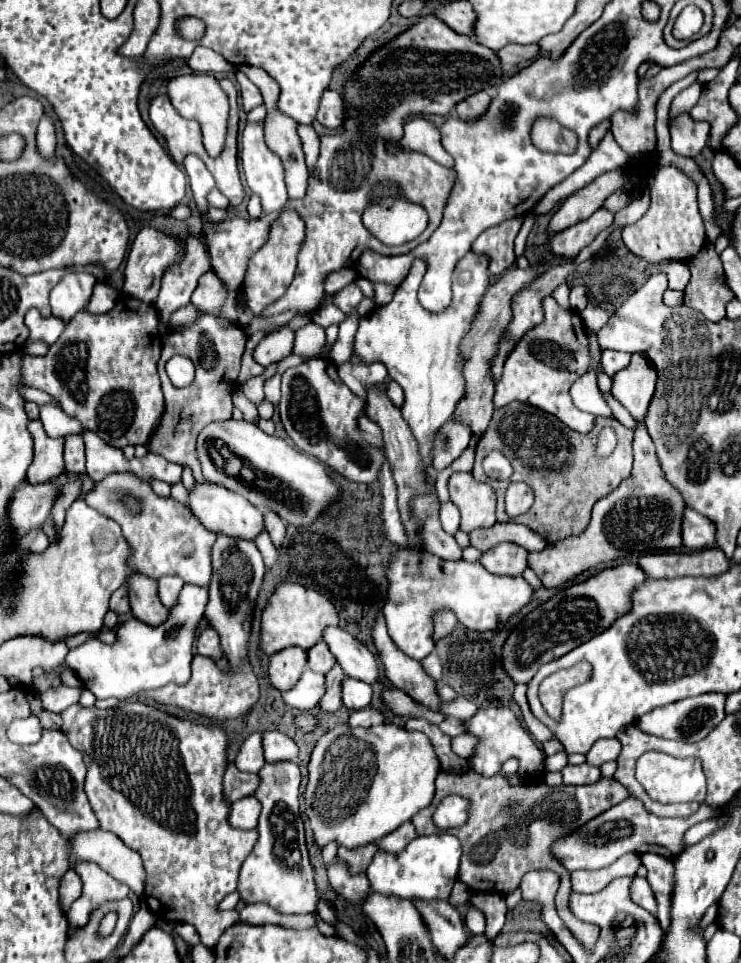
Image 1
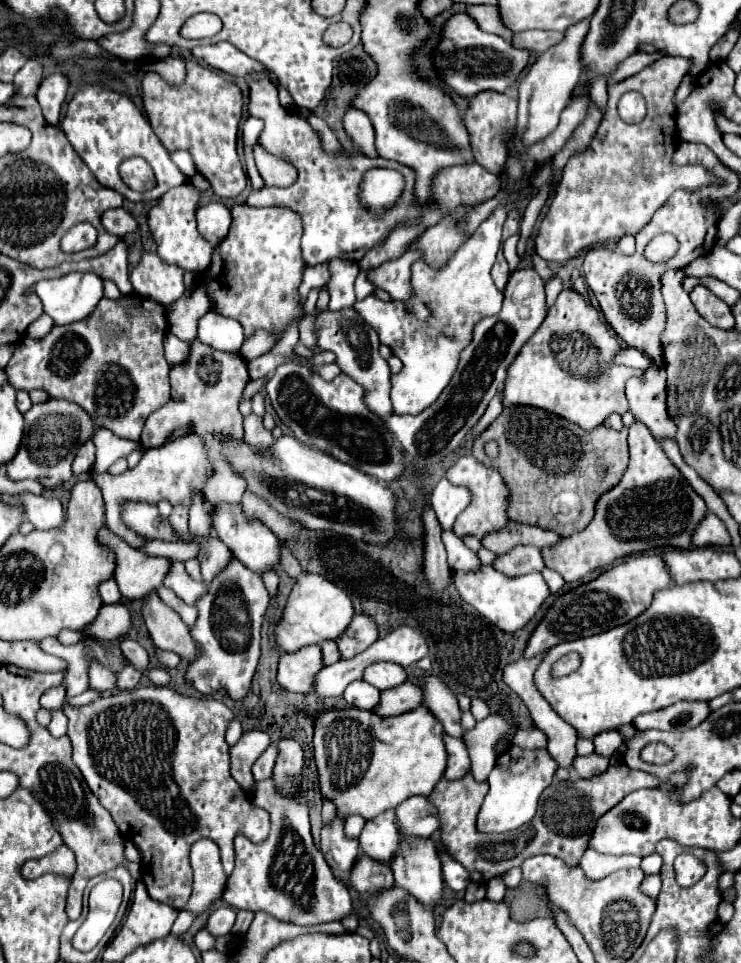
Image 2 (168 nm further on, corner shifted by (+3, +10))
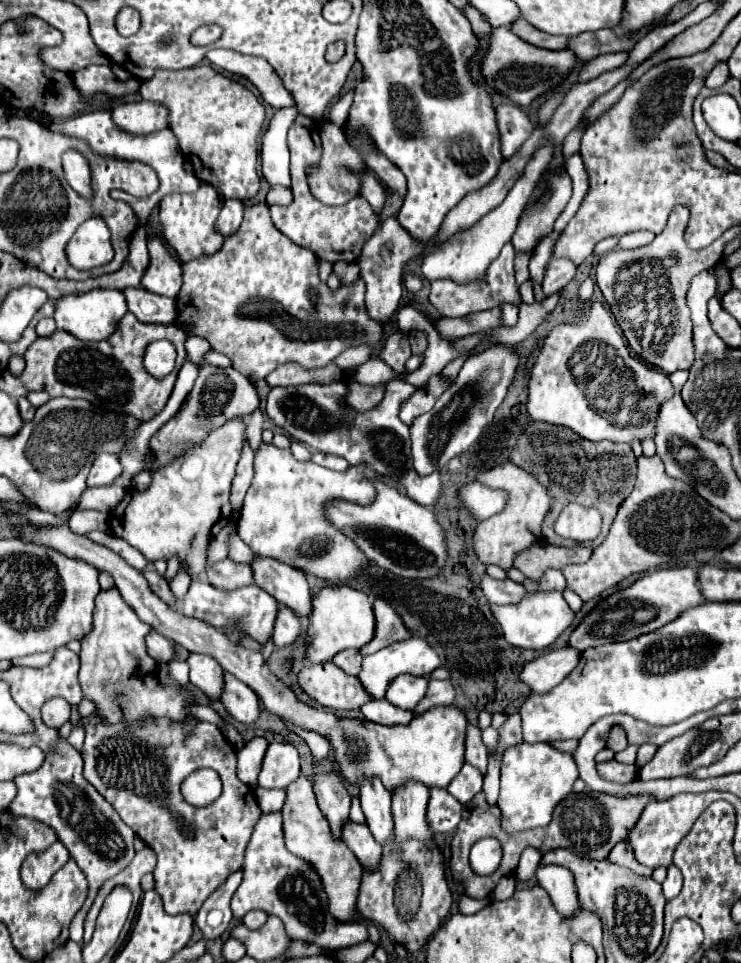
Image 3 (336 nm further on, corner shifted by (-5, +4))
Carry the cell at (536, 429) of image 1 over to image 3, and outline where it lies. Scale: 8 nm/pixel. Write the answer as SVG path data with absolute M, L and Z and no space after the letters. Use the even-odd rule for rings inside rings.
M530 423L526 427L526 431L520 435L512 451L512 463L532 473L550 491L552 509L544 521L544 537L548 543L564 545L564 547L572 547L576 543L556 535L554 521L558 519L560 511L570 501L580 503L584 507L594 507L600 511L604 519L602 533L600 537L590 541L590 547L598 547L606 539L620 503L632 493L634 481L636 481L636 457L630 445L620 445L620 443L610 443L610 441L592 443L566 427L558 427L550 423Z

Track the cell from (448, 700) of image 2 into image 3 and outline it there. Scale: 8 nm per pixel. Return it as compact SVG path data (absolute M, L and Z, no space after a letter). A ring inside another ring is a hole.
M468 725L468 735L466 735L466 763L474 765L482 775L486 775L488 749L482 743L480 729L474 727L474 725Z

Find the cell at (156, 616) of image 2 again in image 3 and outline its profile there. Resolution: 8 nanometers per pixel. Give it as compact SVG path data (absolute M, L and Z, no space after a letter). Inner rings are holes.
M190 653L188 657L190 665L190 683L198 687L208 699L220 701L220 691L224 691L224 671L216 659L210 655L194 655Z

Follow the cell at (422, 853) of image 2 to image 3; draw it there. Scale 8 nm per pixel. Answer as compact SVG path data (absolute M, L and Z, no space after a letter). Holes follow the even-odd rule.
M408 781L404 787L392 791L392 815L396 839L418 837L426 841L430 837L426 825L426 805L430 789L422 783Z

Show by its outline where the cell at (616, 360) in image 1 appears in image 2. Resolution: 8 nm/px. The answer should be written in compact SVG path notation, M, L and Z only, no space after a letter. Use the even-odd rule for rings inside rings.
M632 347L618 351L614 361L620 363L620 365L630 365L632 369L644 369L644 367L650 365L650 359L644 353L640 353L638 349L632 349Z

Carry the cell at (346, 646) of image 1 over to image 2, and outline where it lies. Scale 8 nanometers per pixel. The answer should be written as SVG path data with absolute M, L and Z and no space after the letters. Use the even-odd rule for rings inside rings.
M376 661L376 665L368 665L364 669L364 681L372 683L376 689L392 689L400 683L406 681L406 673L400 665L390 663L390 661Z

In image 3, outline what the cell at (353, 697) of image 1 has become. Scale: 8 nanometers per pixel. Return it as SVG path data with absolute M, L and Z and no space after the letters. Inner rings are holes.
M374 699L370 703L366 703L362 709L364 717L372 723L380 723L380 725L408 725L414 717L412 711L400 709L392 703L388 703L386 699Z

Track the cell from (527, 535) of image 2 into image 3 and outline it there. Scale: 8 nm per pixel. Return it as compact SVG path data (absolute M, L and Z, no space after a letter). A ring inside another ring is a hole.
M536 543L522 551L514 559L514 567L520 569L528 579L538 579L548 569L562 569L572 563L586 563L592 557L590 547L556 547L550 543Z

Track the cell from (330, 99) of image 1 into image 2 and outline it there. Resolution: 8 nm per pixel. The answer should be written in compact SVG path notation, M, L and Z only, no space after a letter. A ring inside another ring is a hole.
M348 109L344 115L344 125L354 125L348 129L348 133L360 151L364 151L368 157L378 157L378 153L374 149L374 129L364 111Z

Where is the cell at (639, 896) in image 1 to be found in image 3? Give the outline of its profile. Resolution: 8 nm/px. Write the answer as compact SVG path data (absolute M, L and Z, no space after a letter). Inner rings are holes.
M674 865L668 869L668 877L666 877L666 881L662 883L662 887L664 887L664 897L666 899L672 899L672 897L676 897L678 893L680 893L680 889L682 889L682 873L680 873L680 869L676 869Z

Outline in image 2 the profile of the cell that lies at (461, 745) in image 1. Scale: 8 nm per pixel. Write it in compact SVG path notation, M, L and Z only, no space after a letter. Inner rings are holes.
M492 713L486 719L478 721L474 729L470 729L462 735L462 741L464 741L470 761L472 761L472 775L478 781L486 779L490 775L490 771L494 769L494 765L496 765L494 745L508 731L510 731L508 739L512 739L514 729L510 729L510 725L502 717Z

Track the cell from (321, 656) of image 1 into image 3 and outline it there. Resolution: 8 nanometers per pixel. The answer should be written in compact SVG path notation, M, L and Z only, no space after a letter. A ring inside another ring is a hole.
M348 649L348 651L342 651L334 657L334 663L346 671L348 675L358 675L360 673L360 667L362 667L362 655L358 649Z

